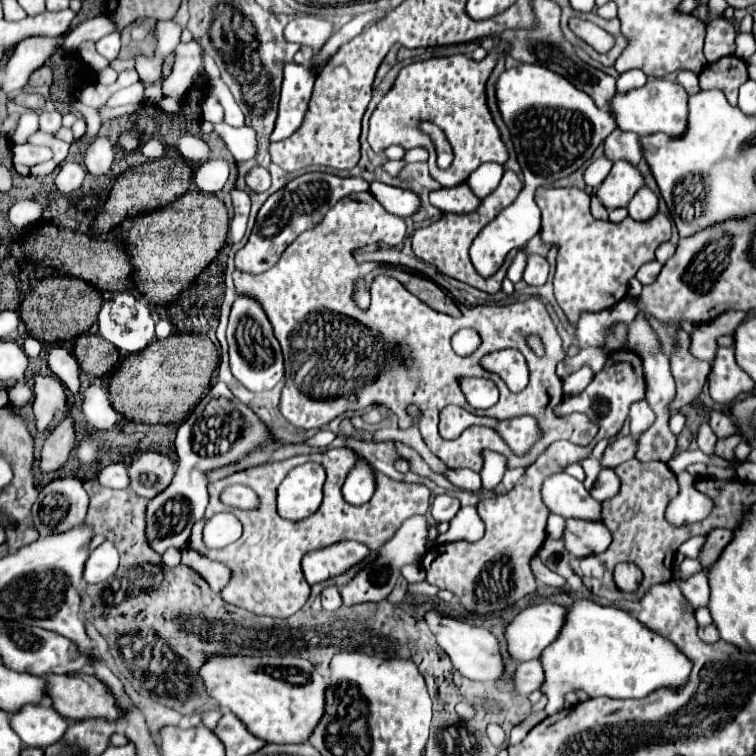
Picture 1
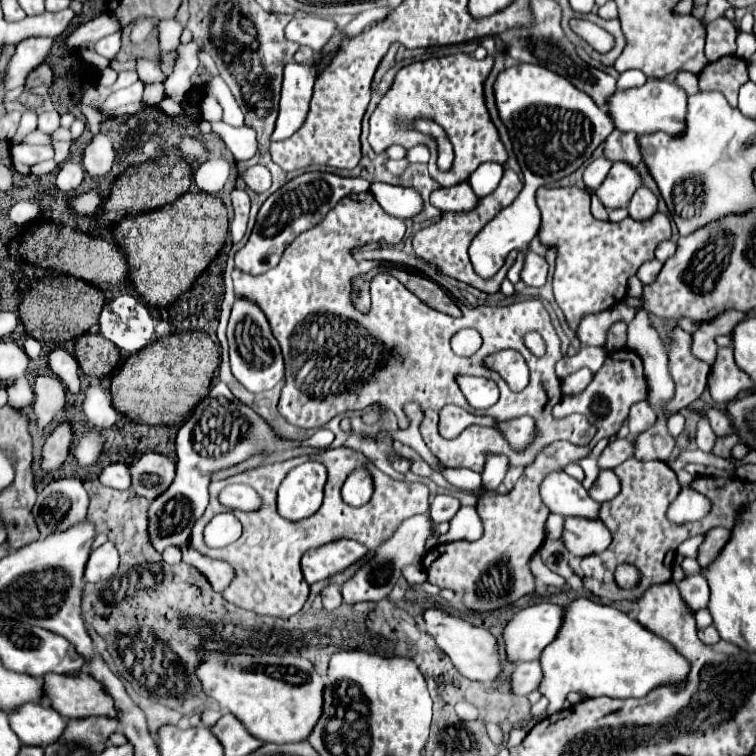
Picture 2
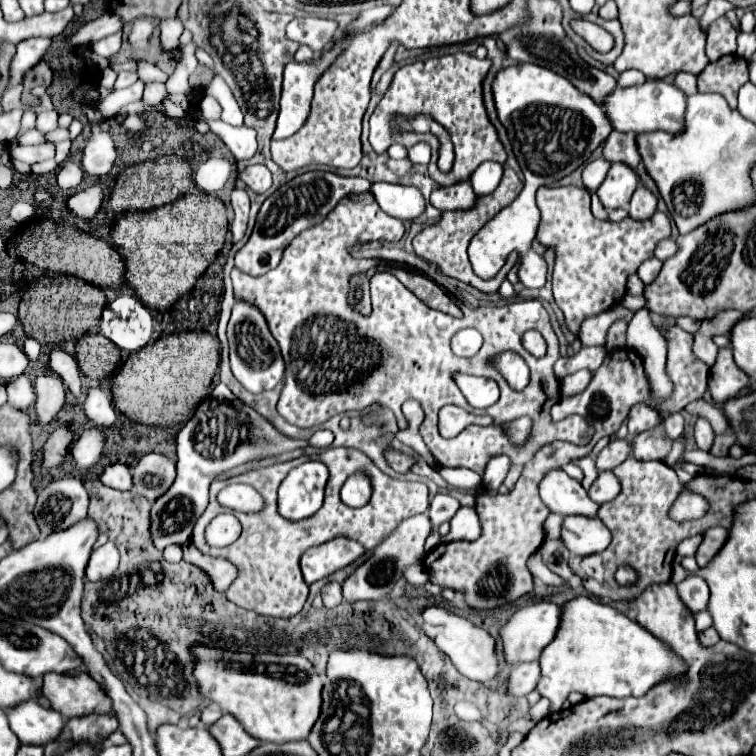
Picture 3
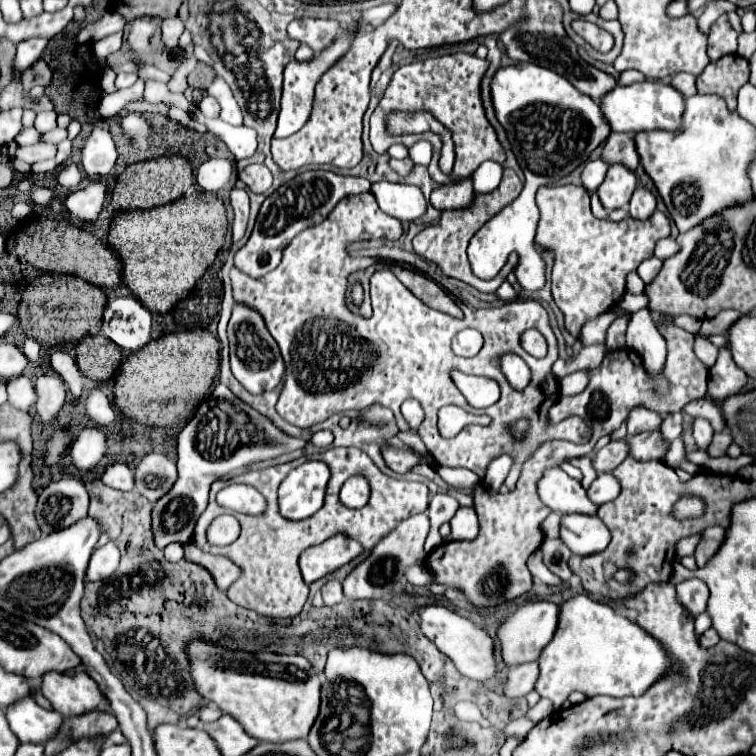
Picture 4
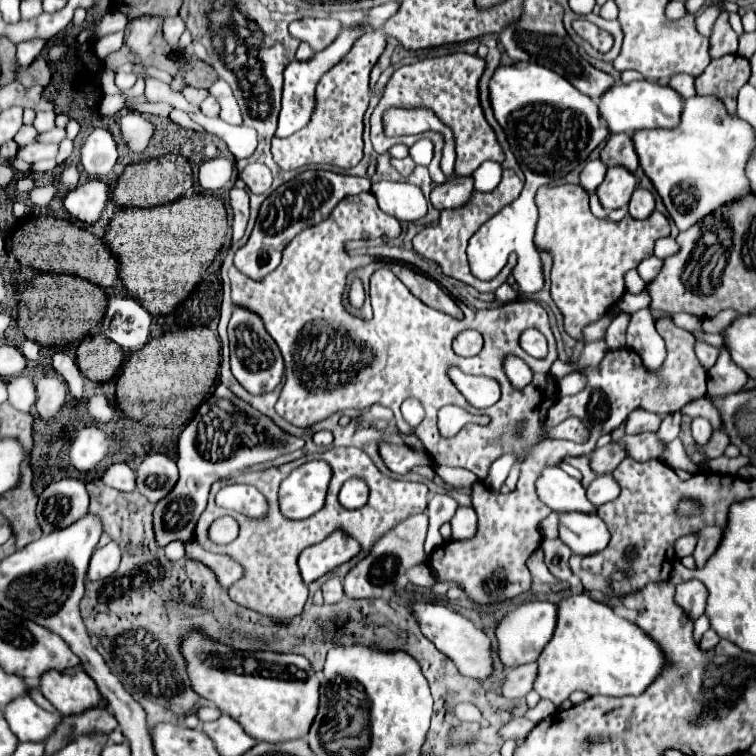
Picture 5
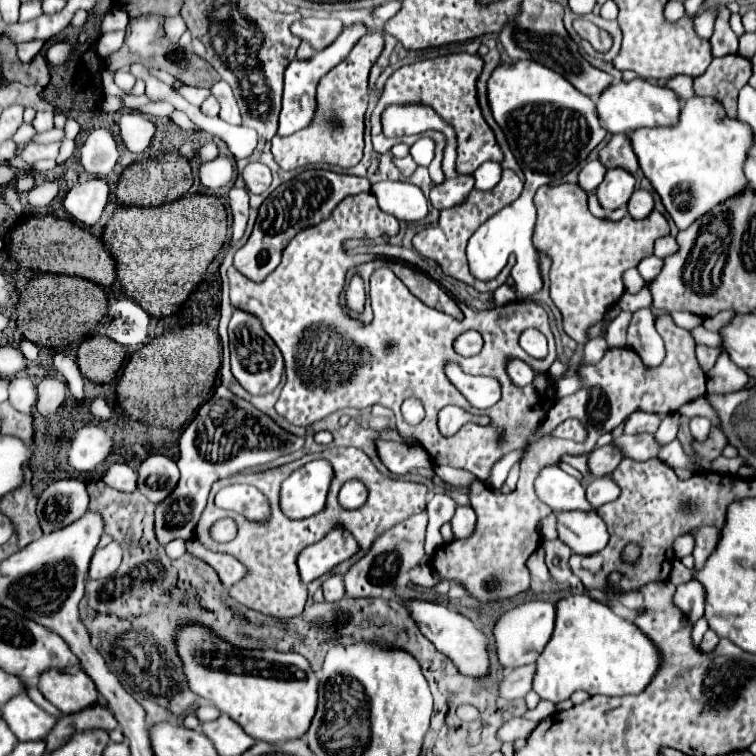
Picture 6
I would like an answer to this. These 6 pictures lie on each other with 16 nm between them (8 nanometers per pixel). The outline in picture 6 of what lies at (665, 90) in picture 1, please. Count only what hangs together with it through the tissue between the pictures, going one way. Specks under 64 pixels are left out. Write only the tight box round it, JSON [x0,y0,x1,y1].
[596,78,680,134]

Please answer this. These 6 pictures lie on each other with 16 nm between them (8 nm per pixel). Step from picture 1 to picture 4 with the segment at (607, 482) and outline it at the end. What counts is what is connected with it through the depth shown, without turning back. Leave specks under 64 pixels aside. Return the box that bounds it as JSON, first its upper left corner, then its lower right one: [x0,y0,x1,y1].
[588,472,620,506]

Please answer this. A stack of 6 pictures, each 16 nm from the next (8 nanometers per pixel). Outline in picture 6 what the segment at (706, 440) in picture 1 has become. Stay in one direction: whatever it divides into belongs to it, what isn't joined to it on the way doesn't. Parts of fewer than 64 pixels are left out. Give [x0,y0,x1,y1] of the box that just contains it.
[690,416,710,440]

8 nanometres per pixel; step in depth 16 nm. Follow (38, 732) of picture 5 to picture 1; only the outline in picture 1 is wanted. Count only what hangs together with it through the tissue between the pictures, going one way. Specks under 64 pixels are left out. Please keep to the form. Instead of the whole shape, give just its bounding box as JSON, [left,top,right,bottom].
[10,704,68,748]

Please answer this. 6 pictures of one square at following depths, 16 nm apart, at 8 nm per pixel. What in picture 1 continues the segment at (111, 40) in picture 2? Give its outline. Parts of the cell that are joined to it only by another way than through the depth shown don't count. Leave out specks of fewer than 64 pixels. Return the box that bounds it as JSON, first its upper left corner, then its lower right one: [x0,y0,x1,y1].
[96,34,120,62]

